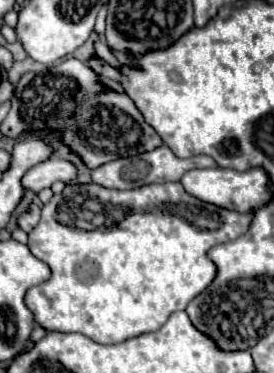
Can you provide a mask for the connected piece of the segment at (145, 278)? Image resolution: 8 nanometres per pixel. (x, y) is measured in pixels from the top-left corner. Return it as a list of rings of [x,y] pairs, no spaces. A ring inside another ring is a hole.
[[[93,182],[67,184],[61,194],[53,194],[43,206],[41,222],[29,232],[27,246],[33,256],[51,268],[51,276],[43,284],[33,286],[25,302],[41,328],[49,332],[79,332],[99,344],[117,344],[145,332],[155,332],[167,322],[169,314],[185,310],[215,278],[217,268],[207,258],[207,250],[243,236],[251,218],[253,212],[239,214],[201,202],[189,196],[179,182],[147,184],[135,190],[109,190]],[[87,262],[93,262],[93,278],[83,280],[79,268]]]

